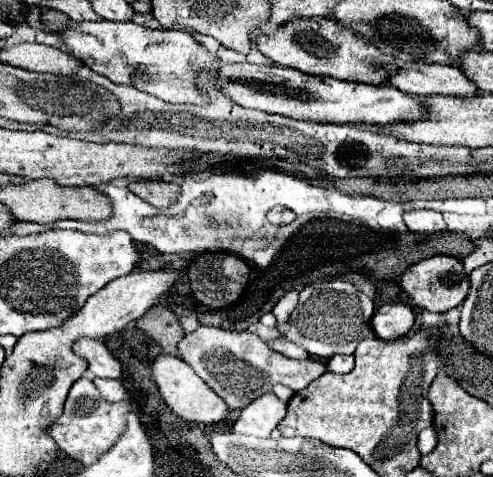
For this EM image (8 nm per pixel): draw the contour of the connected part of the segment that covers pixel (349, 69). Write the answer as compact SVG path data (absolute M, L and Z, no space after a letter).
M315 17L315 19L293 19L283 23L271 35L257 35L255 39L259 51L269 57L275 65L299 69L311 75L325 75L341 81L355 83L371 83L379 85L387 81L391 71L399 71L399 65L393 57L381 55L377 47L371 47L365 39L351 35L351 31L343 31L335 19Z

